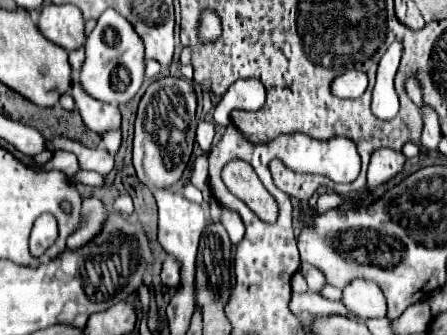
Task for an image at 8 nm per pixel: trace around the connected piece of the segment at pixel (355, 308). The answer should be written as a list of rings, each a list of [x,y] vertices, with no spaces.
[[[355,279],[343,289],[343,303],[359,317],[385,317],[385,297],[373,281]]]

